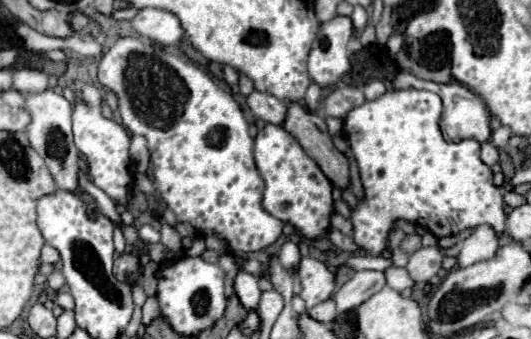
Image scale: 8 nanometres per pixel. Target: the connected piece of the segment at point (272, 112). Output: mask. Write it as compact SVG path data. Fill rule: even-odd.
M253 91L247 97L247 105L253 111L255 117L273 123L273 125L281 125L285 119L285 103L269 93L261 93L261 91Z

